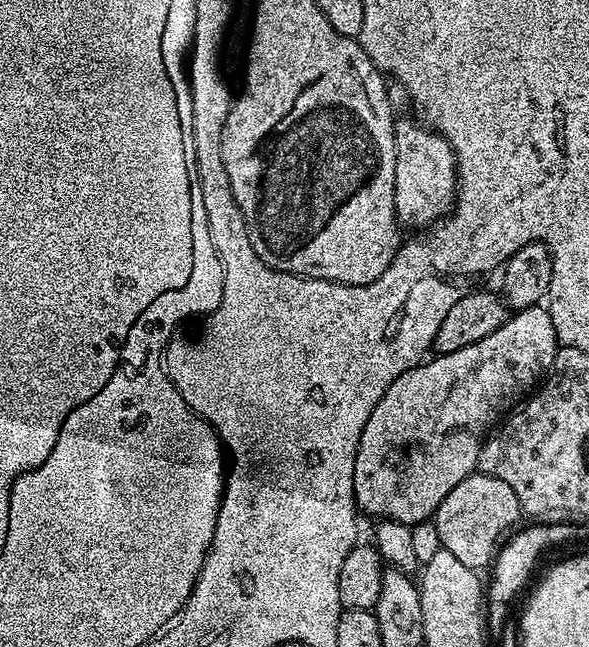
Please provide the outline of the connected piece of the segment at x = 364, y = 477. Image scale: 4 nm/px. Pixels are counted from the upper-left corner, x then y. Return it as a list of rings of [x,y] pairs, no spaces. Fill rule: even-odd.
[[[547,307],[521,308],[513,311],[494,334],[486,334],[482,342],[462,346],[462,350],[454,350],[445,356],[433,355],[417,368],[406,370],[406,374],[397,378],[390,390],[382,394],[378,406],[374,406],[374,414],[370,414],[366,422],[366,430],[362,430],[354,462],[357,509],[363,515],[365,512],[380,520],[393,520],[409,526],[432,520],[442,498],[446,498],[462,478],[477,471],[480,448],[486,433],[501,419],[500,412],[507,413],[516,399],[519,401],[537,387],[541,377],[551,369],[557,347],[554,322]]]

